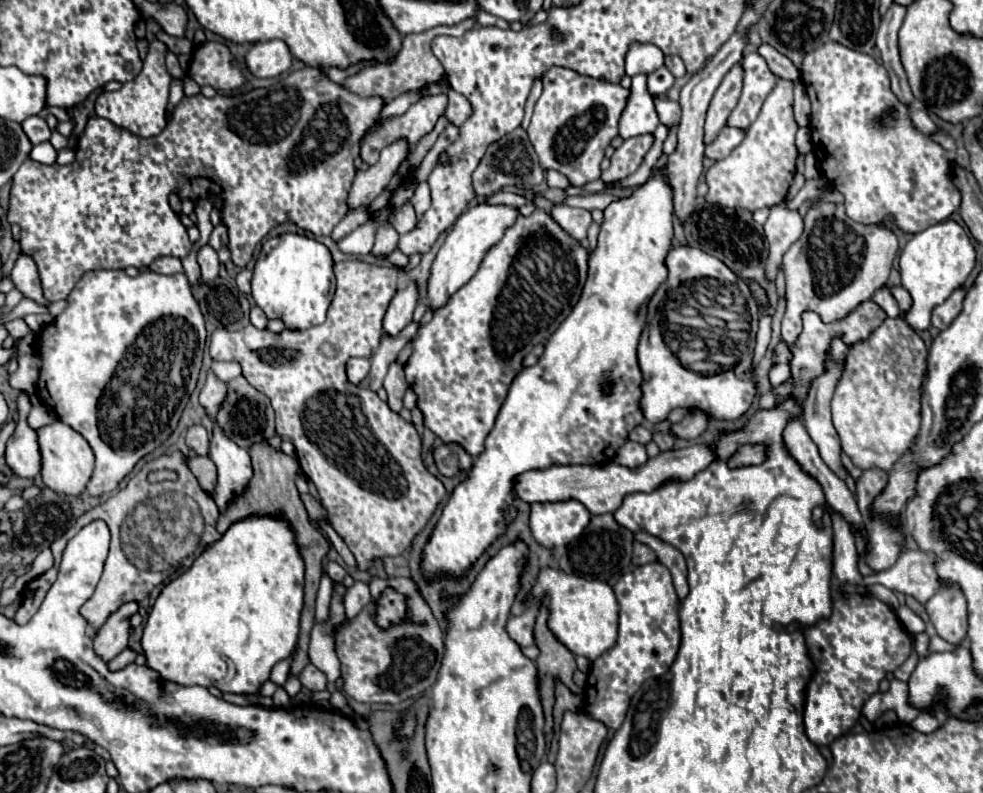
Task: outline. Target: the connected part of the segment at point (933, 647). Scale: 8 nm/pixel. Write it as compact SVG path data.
M927 625L927 632L930 636L930 643L929 643L930 652L934 651L942 652L942 645L944 646L944 648L946 647L950 651L954 651L957 648L957 646L951 645L945 640L943 640L941 637L939 637L935 629L931 625Z

